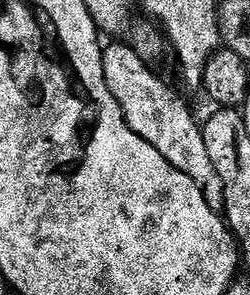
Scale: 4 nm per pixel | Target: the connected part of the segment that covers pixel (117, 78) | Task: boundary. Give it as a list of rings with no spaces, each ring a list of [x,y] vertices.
[[[122,41],[114,43],[102,52],[104,61],[104,77],[110,82],[110,90],[117,93],[130,127],[144,137],[153,147],[160,149],[160,153],[173,165],[177,171],[182,171],[204,193],[208,205],[217,212],[222,211],[224,205],[224,185],[220,185],[220,173],[216,173],[216,165],[212,165],[212,157],[208,157],[208,149],[204,145],[199,124],[194,124],[190,111],[177,99],[170,95],[166,83],[154,71],[147,60],[141,59],[134,48]]]

